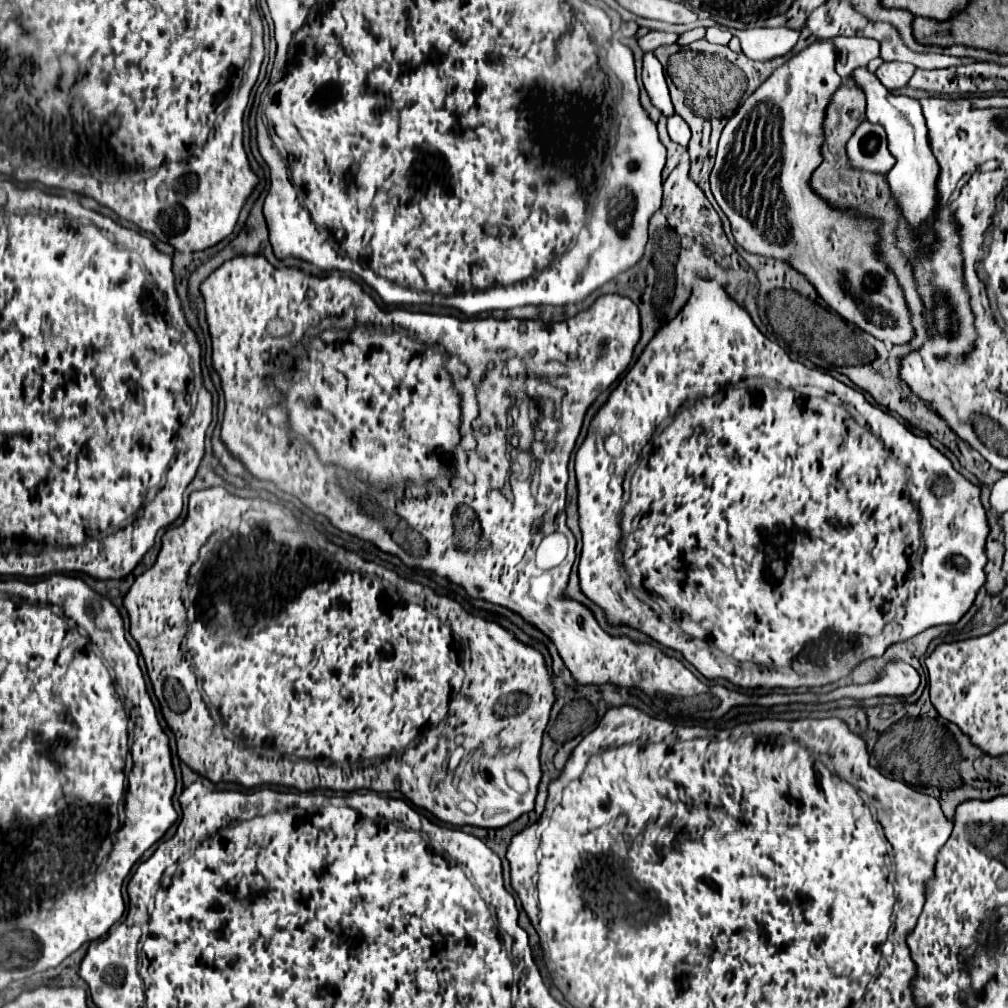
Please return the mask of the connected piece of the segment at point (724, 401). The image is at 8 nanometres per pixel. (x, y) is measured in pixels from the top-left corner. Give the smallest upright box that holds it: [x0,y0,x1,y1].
[576,280,988,688]

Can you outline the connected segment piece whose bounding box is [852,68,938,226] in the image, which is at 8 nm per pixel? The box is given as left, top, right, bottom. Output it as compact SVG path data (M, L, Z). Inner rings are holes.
M858 68L852 78L862 86L866 100L868 100L868 122L880 124L888 134L888 148L890 154L896 158L896 164L886 174L890 190L900 196L900 208L906 220L912 226L932 220L932 212L936 208L936 176L938 176L938 162L930 152L928 136L926 136L926 122L922 116L922 108L918 100L908 96L894 96L888 92L882 82L870 74L866 68Z

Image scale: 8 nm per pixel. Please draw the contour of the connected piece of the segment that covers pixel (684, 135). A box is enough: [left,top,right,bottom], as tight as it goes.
[668,114,690,146]

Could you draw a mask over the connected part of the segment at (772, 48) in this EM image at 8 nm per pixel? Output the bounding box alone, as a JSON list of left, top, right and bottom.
[732,28,800,60]

